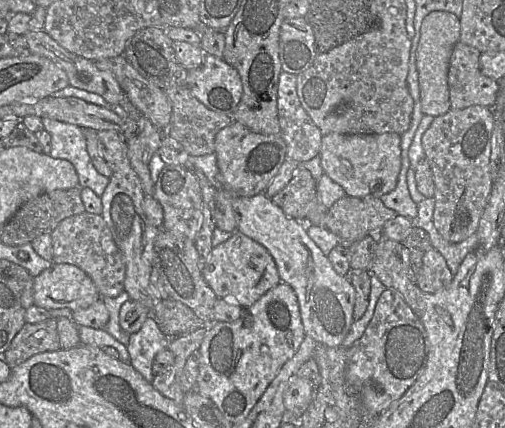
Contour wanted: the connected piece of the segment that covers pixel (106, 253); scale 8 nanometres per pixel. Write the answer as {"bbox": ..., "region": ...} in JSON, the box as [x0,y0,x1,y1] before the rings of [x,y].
{"bbox":[51,212,126,297],"region":[[[84,212],[70,216],[51,233],[54,264],[72,264],[82,269],[95,284],[100,297],[117,297],[123,291],[126,267],[110,229],[101,215]]]}

